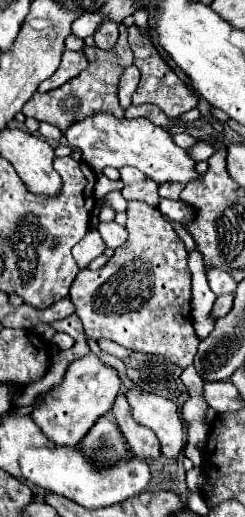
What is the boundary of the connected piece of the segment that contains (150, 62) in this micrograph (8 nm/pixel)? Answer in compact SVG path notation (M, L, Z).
M136 24L132 28L128 28L128 42L132 46L132 52L134 52L134 66L140 70L142 78L138 84L138 90L134 92L134 98L132 102L134 104L156 104L166 116L170 118L178 118L180 114L192 110L198 106L198 98L194 96L194 92L174 74L174 70L164 62L164 58L160 56L160 52L156 50L156 46L152 44L152 38L150 38L150 32L142 32Z

